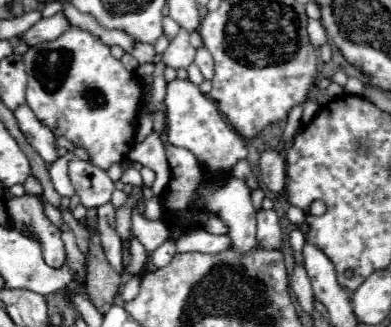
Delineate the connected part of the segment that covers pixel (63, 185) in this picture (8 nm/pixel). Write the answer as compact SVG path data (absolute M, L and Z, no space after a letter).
M69 152L69 154L65 154L65 156L61 156L57 162L53 162L51 164L51 168L49 168L49 174L51 174L51 180L53 180L53 184L55 184L55 190L61 194L61 196L73 196L75 194L75 190L73 190L73 186L71 186L71 182L69 182L69 176L67 176L67 162L73 158L73 154Z

